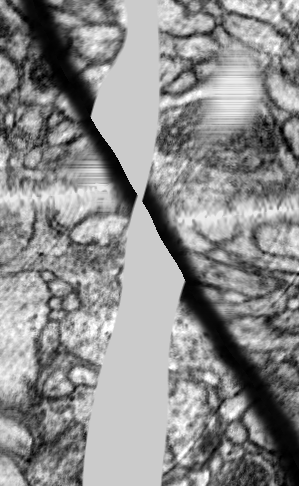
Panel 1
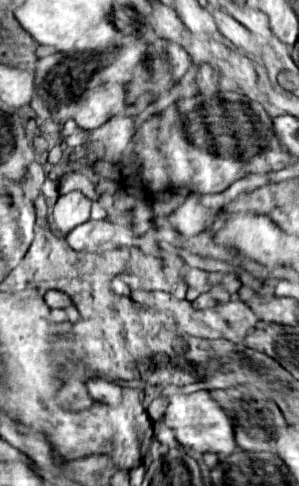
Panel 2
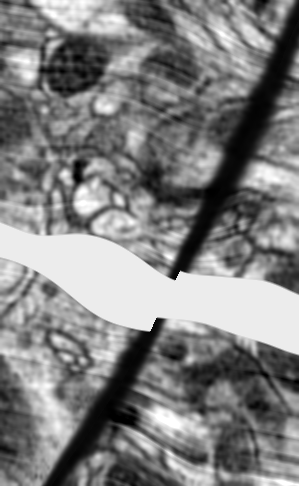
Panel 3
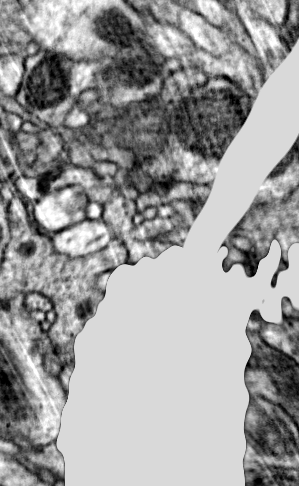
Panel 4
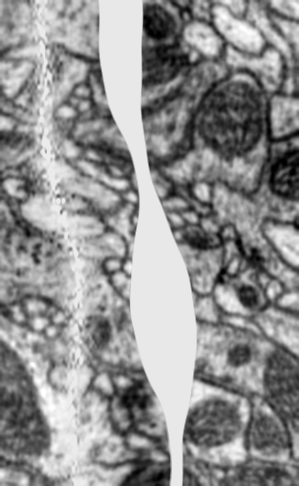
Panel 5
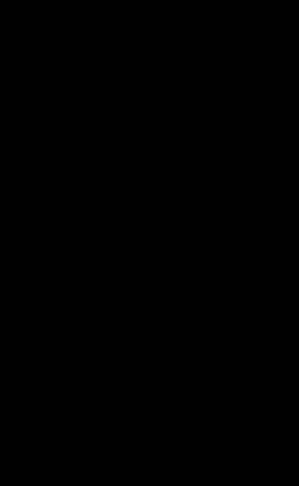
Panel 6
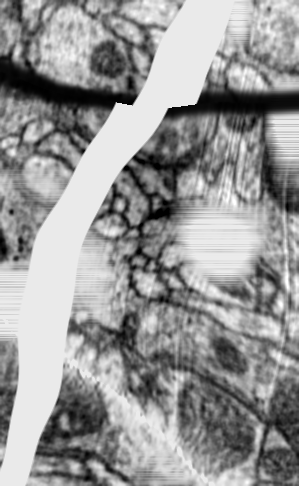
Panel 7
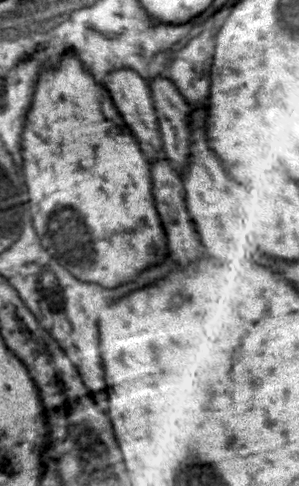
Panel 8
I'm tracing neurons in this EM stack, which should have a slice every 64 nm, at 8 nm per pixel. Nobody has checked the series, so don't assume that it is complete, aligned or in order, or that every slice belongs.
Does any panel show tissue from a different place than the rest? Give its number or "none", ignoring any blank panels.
8

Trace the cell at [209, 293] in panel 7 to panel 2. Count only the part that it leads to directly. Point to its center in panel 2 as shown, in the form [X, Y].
[232, 318]

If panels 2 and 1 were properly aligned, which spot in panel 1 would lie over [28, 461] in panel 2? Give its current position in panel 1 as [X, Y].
[13, 457]

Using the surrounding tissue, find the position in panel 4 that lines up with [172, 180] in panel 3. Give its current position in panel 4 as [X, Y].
[149, 169]

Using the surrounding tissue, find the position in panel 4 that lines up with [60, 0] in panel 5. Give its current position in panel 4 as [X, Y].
[62, 9]

